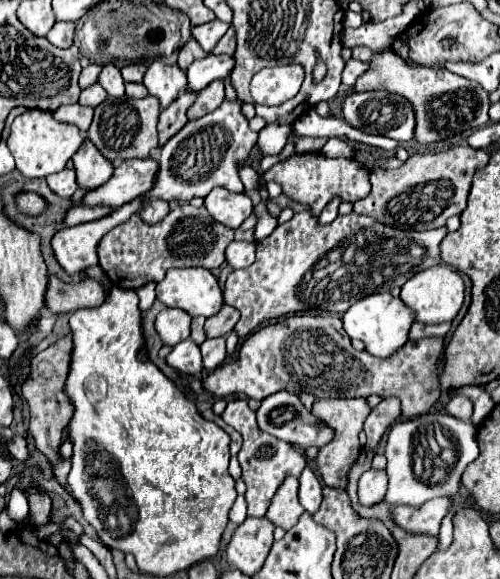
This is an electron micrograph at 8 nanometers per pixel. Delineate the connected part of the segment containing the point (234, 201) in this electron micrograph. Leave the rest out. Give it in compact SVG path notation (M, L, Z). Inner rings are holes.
M212 189L204 201L208 213L222 225L238 229L254 211L252 201L246 193L230 193L228 189Z

